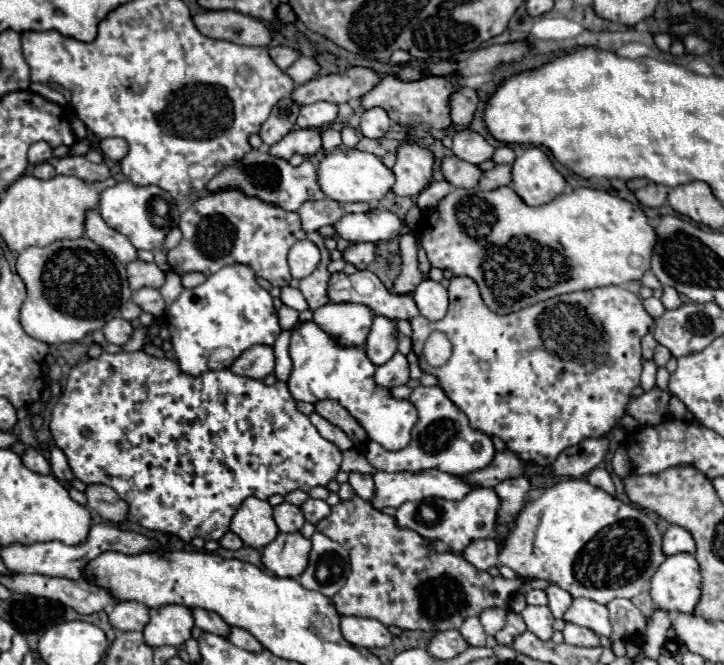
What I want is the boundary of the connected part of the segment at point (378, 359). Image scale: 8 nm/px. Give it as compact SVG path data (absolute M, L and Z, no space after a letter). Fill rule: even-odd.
M376 316L366 340L366 356L372 364L380 366L392 358L392 354L398 352L398 330L392 320L384 316Z

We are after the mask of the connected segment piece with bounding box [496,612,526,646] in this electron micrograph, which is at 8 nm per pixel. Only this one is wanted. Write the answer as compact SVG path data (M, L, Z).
M508 612L508 616L506 616L506 626L496 634L496 640L498 640L498 644L502 644L502 646L510 646L512 640L514 640L518 634L522 634L524 630L526 630L526 624L524 624L522 616L520 616L520 614L514 614L514 612Z

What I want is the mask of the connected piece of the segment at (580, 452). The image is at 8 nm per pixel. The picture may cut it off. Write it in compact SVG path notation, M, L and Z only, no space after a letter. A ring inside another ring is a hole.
M588 438L576 446L570 446L552 464L552 476L580 478L590 470L594 470L604 460L606 450L608 450L606 438Z

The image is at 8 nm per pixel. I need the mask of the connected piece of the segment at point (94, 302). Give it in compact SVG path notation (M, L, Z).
M86 236L76 240L58 240L44 248L26 248L16 260L16 272L28 290L26 302L20 308L22 328L32 338L42 340L46 344L78 342L86 334L100 330L108 320L120 316L120 306L132 296L132 290L126 280L126 266L112 252L102 250Z

